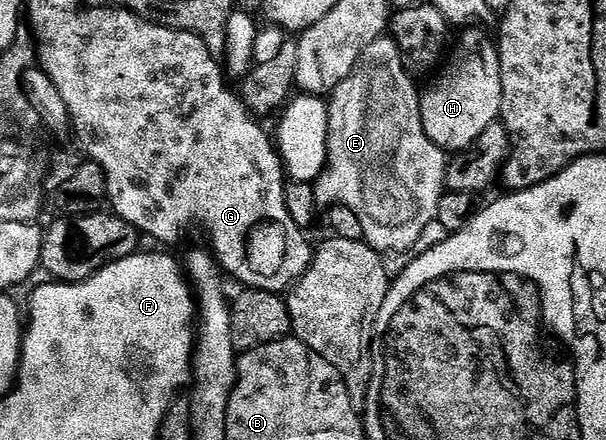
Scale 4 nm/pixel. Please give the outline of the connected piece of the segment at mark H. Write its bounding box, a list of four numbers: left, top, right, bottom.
[418,26,504,154]

